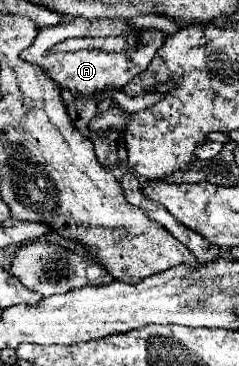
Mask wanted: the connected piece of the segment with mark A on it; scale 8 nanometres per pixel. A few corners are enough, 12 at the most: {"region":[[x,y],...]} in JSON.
{"region":[[75,19],[43,27],[21,53],[73,97],[123,89],[163,45],[141,31],[125,53],[51,47],[85,35],[127,35],[123,21]]}

